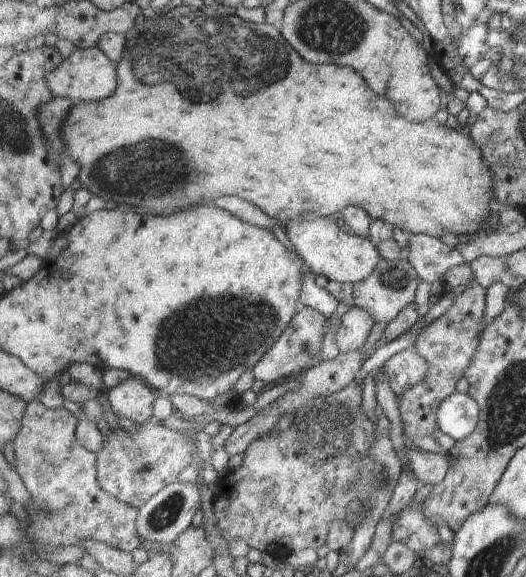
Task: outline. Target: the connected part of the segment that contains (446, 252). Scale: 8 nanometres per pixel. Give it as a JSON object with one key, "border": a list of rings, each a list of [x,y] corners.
{"border":[[[409,234],[407,240],[407,247],[403,250],[405,258],[407,258],[413,267],[417,270],[420,278],[426,280],[430,284],[432,282],[444,283],[445,274],[455,266],[463,265],[466,263],[464,258],[464,252],[462,252],[464,246],[458,246],[458,248],[452,248],[447,246],[439,240],[438,237],[433,237],[427,234]]]}

